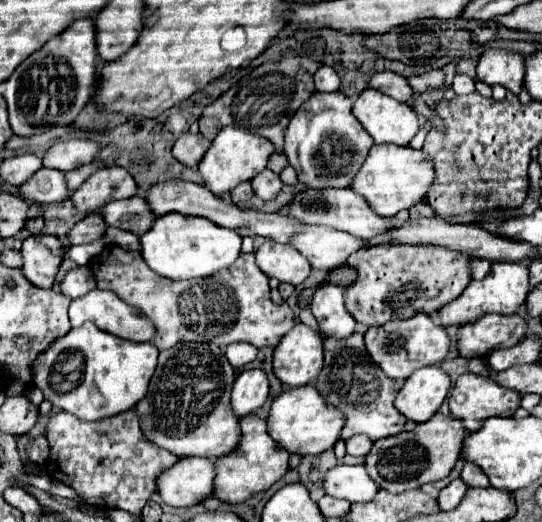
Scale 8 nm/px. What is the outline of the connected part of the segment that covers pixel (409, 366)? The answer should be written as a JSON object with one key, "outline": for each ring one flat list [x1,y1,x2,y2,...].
{"outline":[[422,313,404,321,388,321,382,327,370,327,364,339,366,339,366,349,372,355,372,359,382,367,382,371,388,377,398,379,398,381,406,381,418,367,442,363,450,347,450,339,444,327,436,325,428,315,422,315]]}

